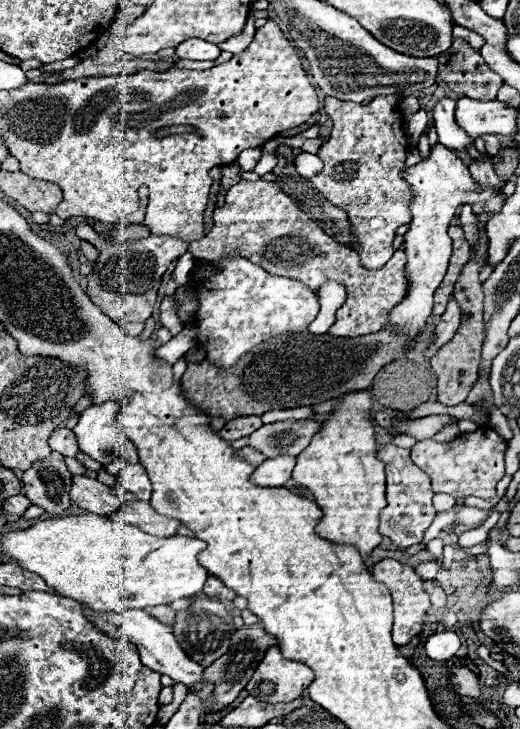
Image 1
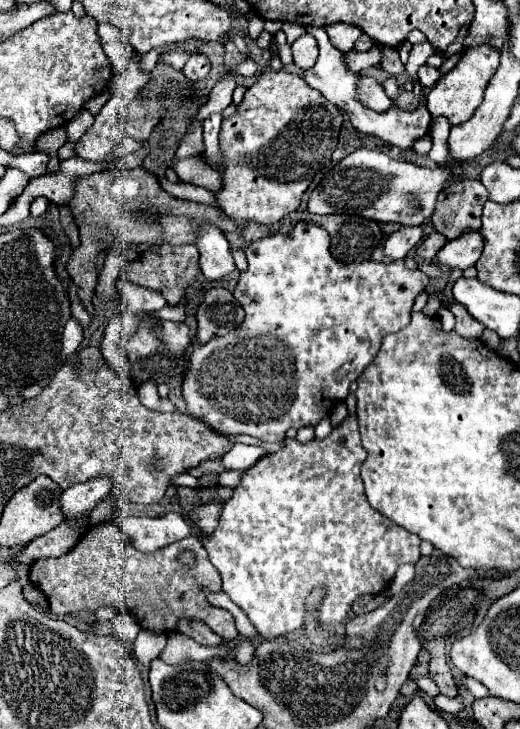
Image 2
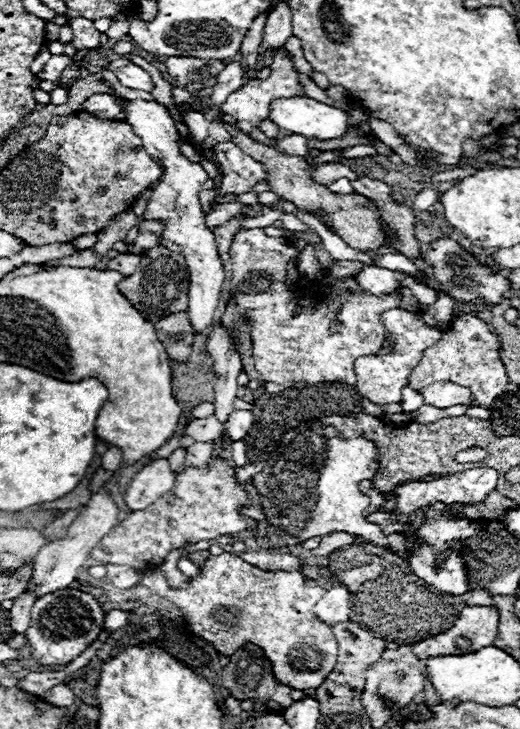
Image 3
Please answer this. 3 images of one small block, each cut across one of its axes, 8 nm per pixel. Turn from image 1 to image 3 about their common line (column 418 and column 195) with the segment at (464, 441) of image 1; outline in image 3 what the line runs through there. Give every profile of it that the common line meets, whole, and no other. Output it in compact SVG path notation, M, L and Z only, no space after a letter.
M194 442L192 446L186 448L186 466L196 466L196 468L208 468L208 462L212 460L214 452L214 442Z

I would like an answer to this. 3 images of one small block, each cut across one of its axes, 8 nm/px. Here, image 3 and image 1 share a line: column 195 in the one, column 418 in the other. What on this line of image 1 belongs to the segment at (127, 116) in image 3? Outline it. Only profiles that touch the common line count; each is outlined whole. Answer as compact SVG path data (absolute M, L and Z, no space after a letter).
M440 142L430 148L430 154L424 160L406 168L402 172L402 178L412 186L414 192L412 202L408 204L412 220L408 222L408 232L404 234L404 246L408 254L406 276L410 290L404 302L400 302L400 306L396 306L396 310L392 312L392 322L386 328L392 326L404 328L406 334L414 338L416 332L424 328L426 320L432 314L432 296L440 286L448 268L448 260L452 254L452 240L448 236L448 226L450 220L454 218L454 210L462 204L470 204L474 210L486 208L490 214L496 214L496 210L500 210L500 206L504 204L504 194L494 194L486 186L472 182L468 166L456 156L454 150L448 150Z

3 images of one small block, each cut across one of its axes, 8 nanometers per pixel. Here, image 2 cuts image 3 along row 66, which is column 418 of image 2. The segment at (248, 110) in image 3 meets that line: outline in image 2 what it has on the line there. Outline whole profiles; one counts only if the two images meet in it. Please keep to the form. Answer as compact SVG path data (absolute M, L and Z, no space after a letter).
M298 222L290 234L274 234L274 236L266 236L262 240L252 242L246 248L246 258L248 258L248 270L240 274L238 286L234 290L236 300L246 306L246 318L242 322L242 326L238 330L228 332L226 336L220 336L216 340L210 340L204 346L194 346L192 358L190 358L190 370L188 376L184 380L184 398L188 404L188 412L196 418L200 418L204 424L208 424L214 430L220 432L228 432L228 434L250 434L262 442L280 442L286 438L286 430L288 428L302 428L302 426L316 426L324 416L330 414L330 410L346 400L348 396L348 388L350 384L364 372L364 368L376 358L376 352L380 350L382 338L388 334L394 334L398 330L402 330L408 322L410 322L410 314L412 314L412 304L416 300L416 296L426 290L430 278L424 272L418 270L408 270L404 266L404 260L392 260L390 264L384 262L360 262L360 264L342 264L338 260L334 260L334 256L330 254L330 234L324 232L324 228L316 226L316 224L306 224L306 222Z

